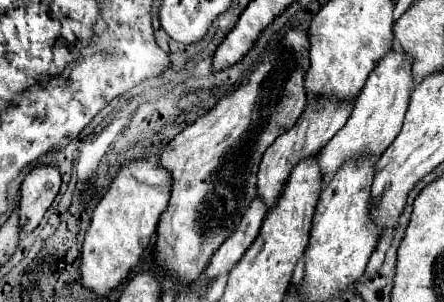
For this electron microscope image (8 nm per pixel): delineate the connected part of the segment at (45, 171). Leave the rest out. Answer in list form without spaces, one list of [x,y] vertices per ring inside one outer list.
[[[41,164],[29,170],[21,184],[21,228],[31,232],[39,226],[47,208],[55,200],[61,186],[59,168],[51,164]]]

